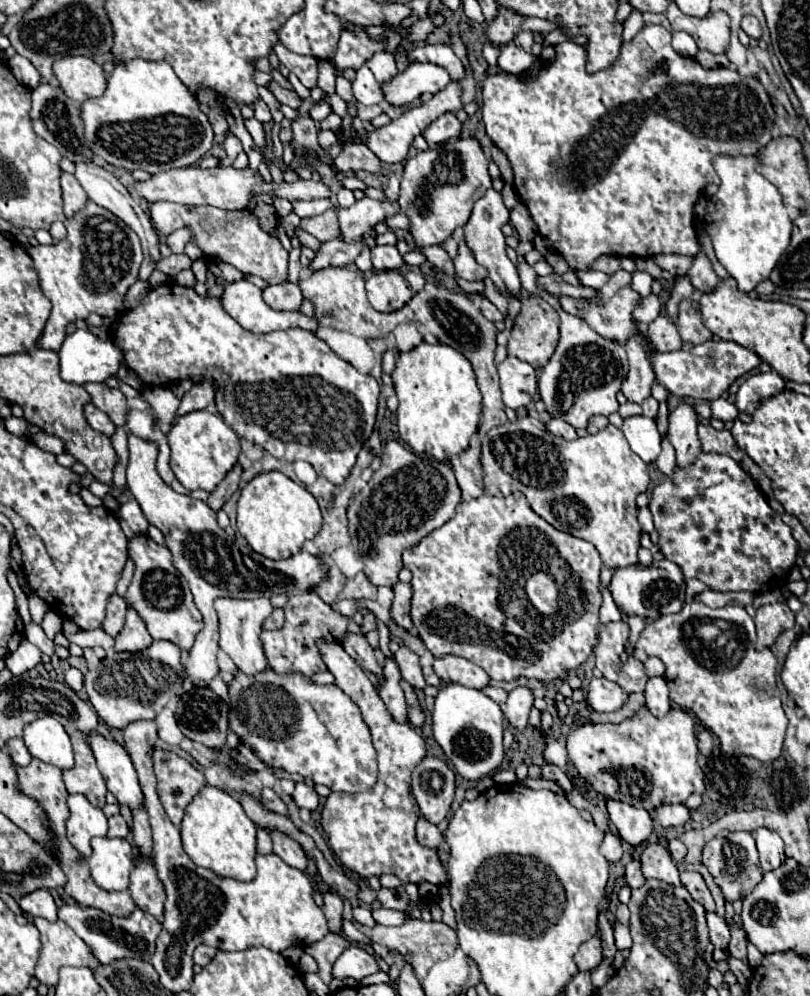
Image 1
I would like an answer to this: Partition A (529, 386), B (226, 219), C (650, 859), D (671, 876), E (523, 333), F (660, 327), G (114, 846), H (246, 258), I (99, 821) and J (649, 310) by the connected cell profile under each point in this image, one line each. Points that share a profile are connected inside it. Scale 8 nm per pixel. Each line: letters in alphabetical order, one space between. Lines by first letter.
A
B H
C D
E
F
G
I
J

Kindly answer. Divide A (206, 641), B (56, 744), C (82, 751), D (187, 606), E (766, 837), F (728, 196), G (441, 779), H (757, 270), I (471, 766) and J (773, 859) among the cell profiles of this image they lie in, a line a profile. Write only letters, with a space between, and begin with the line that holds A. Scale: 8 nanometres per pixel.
A
B
C
D
E J
F H
G
I

